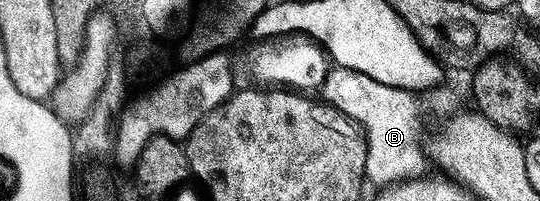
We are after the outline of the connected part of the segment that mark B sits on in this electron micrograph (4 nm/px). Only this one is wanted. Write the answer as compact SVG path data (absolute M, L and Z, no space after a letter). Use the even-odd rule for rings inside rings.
M342 66L331 67L326 73L320 89L321 99L359 124L365 133L368 146L365 179L392 182L419 177L424 168L424 146L420 144L421 113L406 110L406 105L414 99L413 91L386 86L374 78L354 69ZM423 148L423 152L422 152Z

